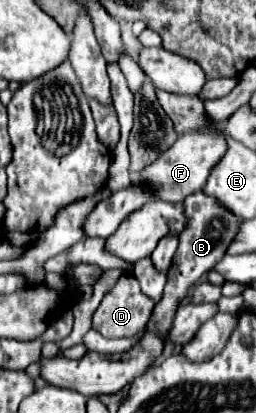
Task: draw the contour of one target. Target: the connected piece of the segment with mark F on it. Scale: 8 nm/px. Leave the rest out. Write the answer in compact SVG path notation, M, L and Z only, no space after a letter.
M182 134L166 152L162 152L150 166L140 172L140 184L148 186L156 200L178 204L186 196L202 190L210 168L226 152L224 134Z

